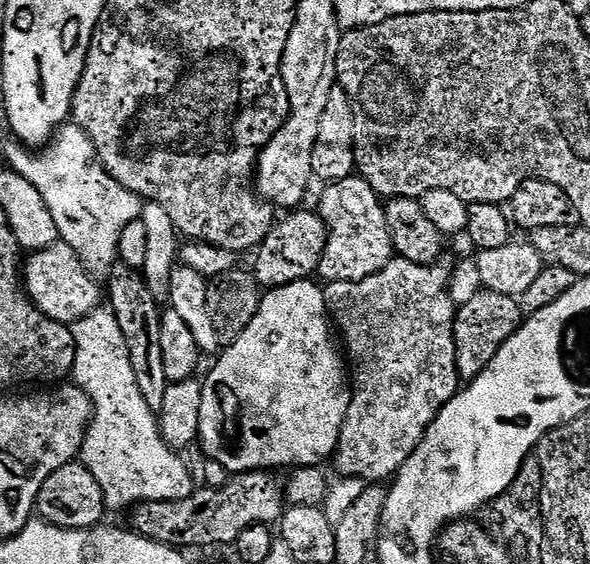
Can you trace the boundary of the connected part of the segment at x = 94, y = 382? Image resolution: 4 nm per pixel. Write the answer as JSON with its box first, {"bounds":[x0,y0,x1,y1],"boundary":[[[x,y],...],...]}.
{"bounds":[72,306,196,510],"boundary":[[[99,306],[83,320],[76,321],[72,331],[76,342],[76,362],[72,380],[90,395],[94,407],[94,416],[82,443],[80,463],[92,470],[92,478],[100,482],[107,509],[130,510],[135,504],[144,502],[172,502],[188,498],[196,491],[194,476],[190,473],[189,466],[178,457],[181,455],[163,438],[159,417],[148,406],[148,402],[144,402],[144,394],[140,394],[140,386],[136,383],[136,370],[132,370],[132,358],[128,354],[124,334],[120,334],[120,322],[116,322],[109,307]]]}

